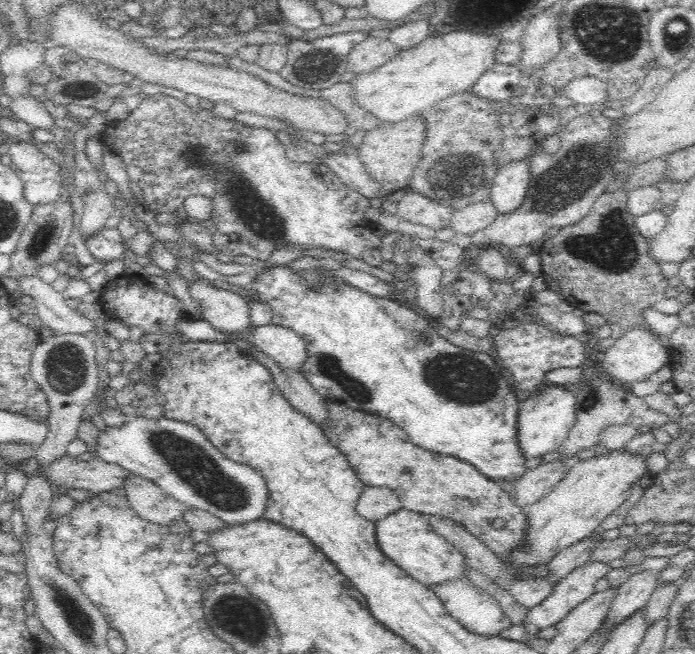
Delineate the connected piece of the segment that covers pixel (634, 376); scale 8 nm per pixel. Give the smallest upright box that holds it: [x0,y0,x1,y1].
[600,326,669,390]

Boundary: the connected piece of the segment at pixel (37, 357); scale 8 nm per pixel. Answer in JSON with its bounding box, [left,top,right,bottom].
[29,334,99,467]

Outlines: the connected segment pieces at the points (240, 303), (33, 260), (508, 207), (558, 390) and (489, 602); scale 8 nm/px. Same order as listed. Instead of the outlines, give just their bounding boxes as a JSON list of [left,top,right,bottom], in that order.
[[188,278,251,335],[5,201,75,279],[490,159,530,215],[517,384,577,459],[428,576,512,636]]

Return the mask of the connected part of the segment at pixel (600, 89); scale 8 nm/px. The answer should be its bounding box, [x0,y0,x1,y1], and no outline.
[558,76,609,107]

